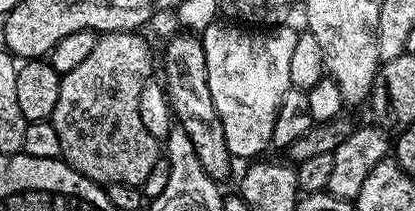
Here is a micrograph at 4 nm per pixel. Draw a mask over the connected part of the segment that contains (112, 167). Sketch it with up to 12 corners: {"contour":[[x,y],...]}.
{"contour":[[101,33],[60,79],[63,161],[140,188],[161,143],[142,124],[152,50]]}

